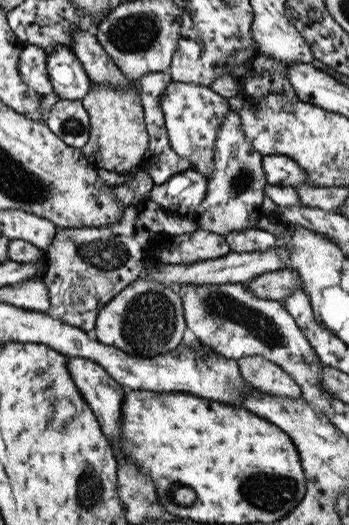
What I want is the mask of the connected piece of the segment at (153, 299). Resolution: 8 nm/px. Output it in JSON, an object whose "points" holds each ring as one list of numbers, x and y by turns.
{"points":[[140,275,120,293,117,293,103,308,95,321,96,340,104,345,121,349,130,356,151,358,176,349,188,334,182,300,176,290,162,285,148,276]]}

